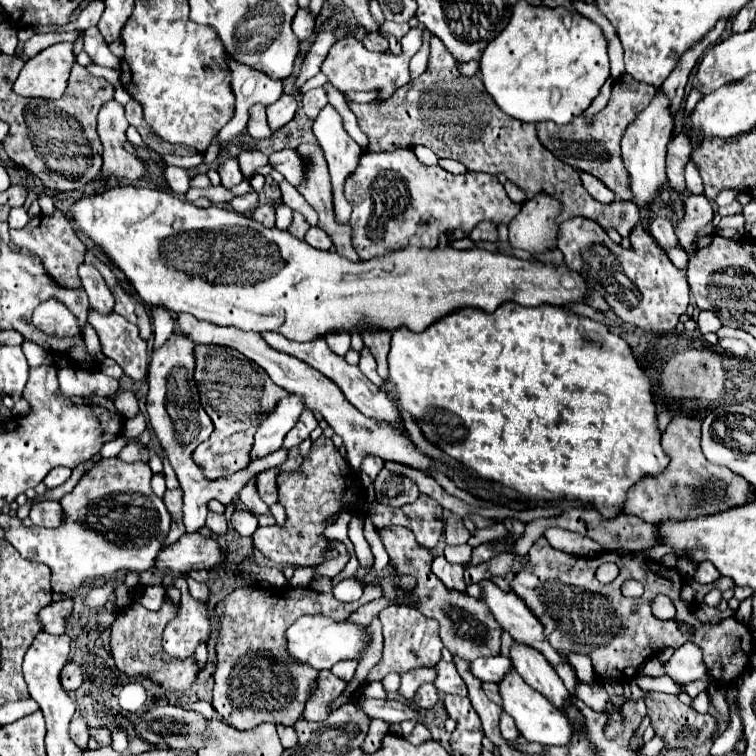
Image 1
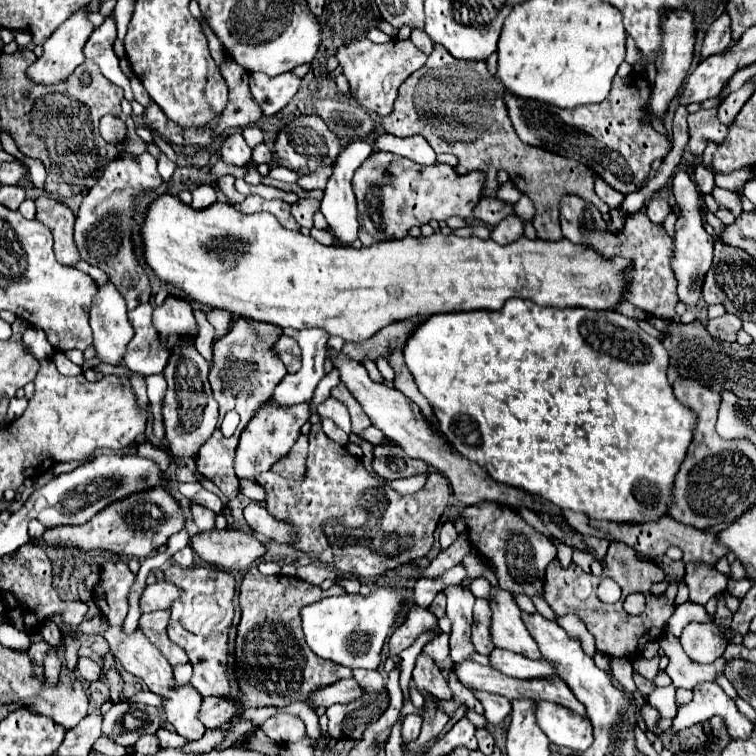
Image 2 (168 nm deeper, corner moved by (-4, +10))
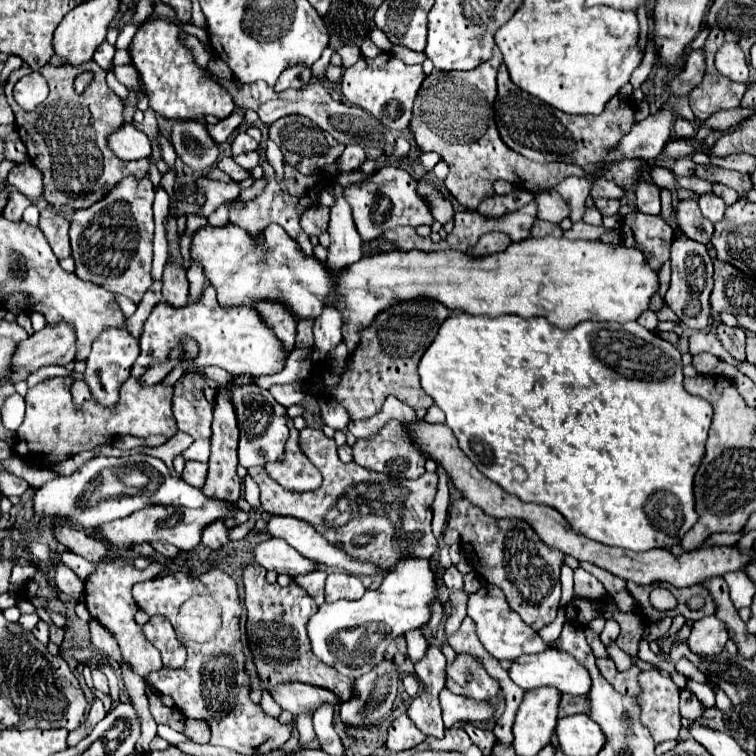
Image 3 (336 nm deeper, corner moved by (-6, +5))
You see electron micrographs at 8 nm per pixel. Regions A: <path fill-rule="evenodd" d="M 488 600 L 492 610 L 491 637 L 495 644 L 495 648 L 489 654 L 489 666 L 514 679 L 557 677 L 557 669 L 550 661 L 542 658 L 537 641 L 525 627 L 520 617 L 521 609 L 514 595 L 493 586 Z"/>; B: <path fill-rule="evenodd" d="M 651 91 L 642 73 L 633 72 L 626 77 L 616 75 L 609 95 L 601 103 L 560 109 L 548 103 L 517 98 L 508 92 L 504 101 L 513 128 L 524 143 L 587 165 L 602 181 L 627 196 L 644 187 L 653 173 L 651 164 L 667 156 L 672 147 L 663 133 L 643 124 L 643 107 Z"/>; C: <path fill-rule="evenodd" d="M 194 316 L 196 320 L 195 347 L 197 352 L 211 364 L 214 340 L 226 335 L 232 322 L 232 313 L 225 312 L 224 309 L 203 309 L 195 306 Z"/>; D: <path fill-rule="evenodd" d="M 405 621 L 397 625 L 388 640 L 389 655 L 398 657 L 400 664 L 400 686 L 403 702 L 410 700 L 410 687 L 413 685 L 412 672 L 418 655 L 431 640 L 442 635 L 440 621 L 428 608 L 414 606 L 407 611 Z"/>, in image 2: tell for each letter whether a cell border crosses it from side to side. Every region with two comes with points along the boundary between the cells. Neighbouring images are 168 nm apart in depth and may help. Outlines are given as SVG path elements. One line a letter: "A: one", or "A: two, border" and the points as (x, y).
A: two, border (495, 648), (507, 648), (529, 658), (542, 658)
B: one
C: two, border (205, 309), (206, 319), (214, 329), (214, 339)
D: two, border (434, 638), (429, 632), (425, 632), (398, 656)

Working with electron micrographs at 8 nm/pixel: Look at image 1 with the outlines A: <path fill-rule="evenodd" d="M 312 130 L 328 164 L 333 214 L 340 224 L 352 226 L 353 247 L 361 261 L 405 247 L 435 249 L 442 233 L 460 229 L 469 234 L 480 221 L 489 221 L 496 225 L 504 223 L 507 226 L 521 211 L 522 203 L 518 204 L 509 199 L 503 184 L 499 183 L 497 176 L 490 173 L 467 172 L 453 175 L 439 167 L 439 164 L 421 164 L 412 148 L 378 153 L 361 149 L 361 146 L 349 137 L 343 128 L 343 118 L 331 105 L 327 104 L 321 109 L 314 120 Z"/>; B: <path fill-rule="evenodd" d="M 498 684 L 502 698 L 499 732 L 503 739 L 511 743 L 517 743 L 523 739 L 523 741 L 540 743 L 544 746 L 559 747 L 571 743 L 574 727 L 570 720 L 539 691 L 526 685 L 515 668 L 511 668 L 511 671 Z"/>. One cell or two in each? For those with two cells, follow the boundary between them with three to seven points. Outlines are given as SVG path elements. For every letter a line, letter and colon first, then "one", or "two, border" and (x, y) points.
A: two, border (364, 150), (358, 165), (343, 184), (344, 196), (351, 206), (350, 223)
B: two, border (502, 712), (507, 713), (512, 718), (521, 738)

